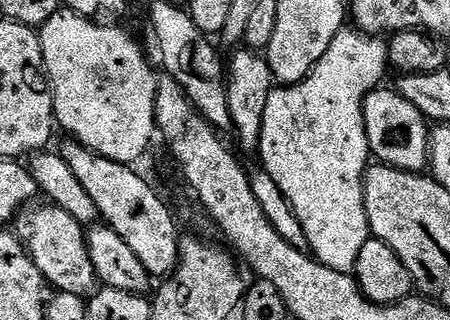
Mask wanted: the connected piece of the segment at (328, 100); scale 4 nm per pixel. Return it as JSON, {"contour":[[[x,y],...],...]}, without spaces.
{"contour":[[[345,27],[334,35],[330,48],[297,85],[273,88],[266,99],[266,111],[260,124],[258,158],[263,172],[278,183],[286,203],[298,215],[311,256],[321,261],[330,271],[355,274],[358,255],[370,239],[366,203],[364,202],[364,173],[370,164],[366,127],[364,126],[364,100],[381,88],[384,72],[389,72],[388,41],[383,36],[364,33],[355,27]]]}

